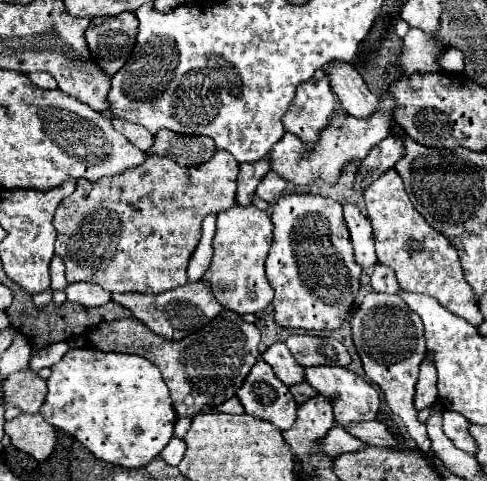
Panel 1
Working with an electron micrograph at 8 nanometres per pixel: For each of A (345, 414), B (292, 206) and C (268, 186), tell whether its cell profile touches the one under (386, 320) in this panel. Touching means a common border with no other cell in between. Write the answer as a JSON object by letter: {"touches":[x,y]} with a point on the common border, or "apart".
{"A":{"touches":[372,384]},"B":{"touches":[351,313]},"C":"apart"}

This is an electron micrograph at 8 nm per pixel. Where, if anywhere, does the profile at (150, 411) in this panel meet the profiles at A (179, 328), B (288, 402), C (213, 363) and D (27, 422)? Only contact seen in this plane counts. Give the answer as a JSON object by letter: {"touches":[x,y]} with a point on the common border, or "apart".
{"A":"apart","B":"apart","C":{"touches":[151,362]},"D":{"touches":[47,421]}}

